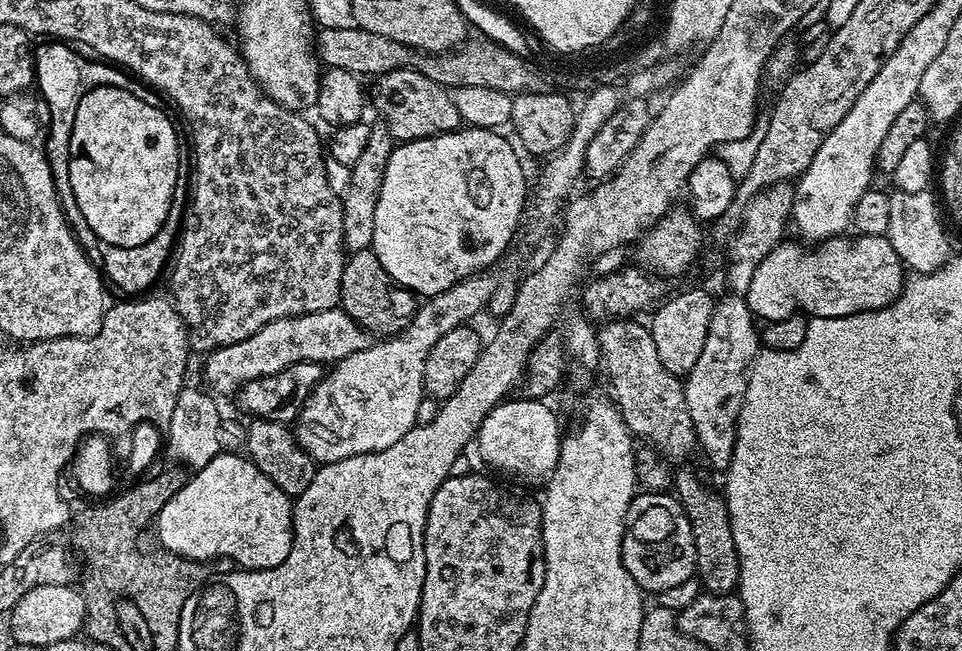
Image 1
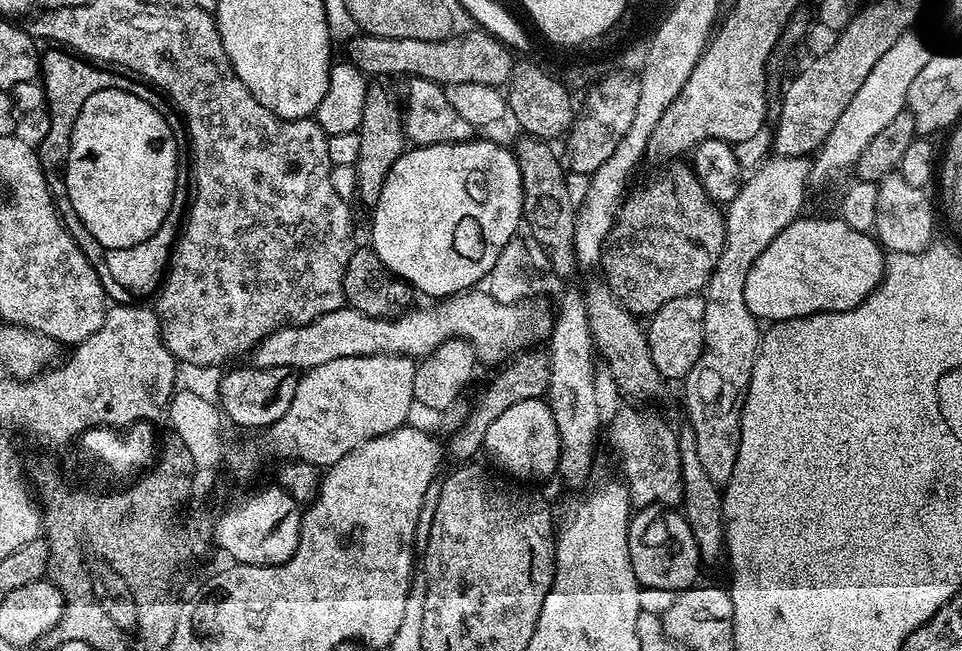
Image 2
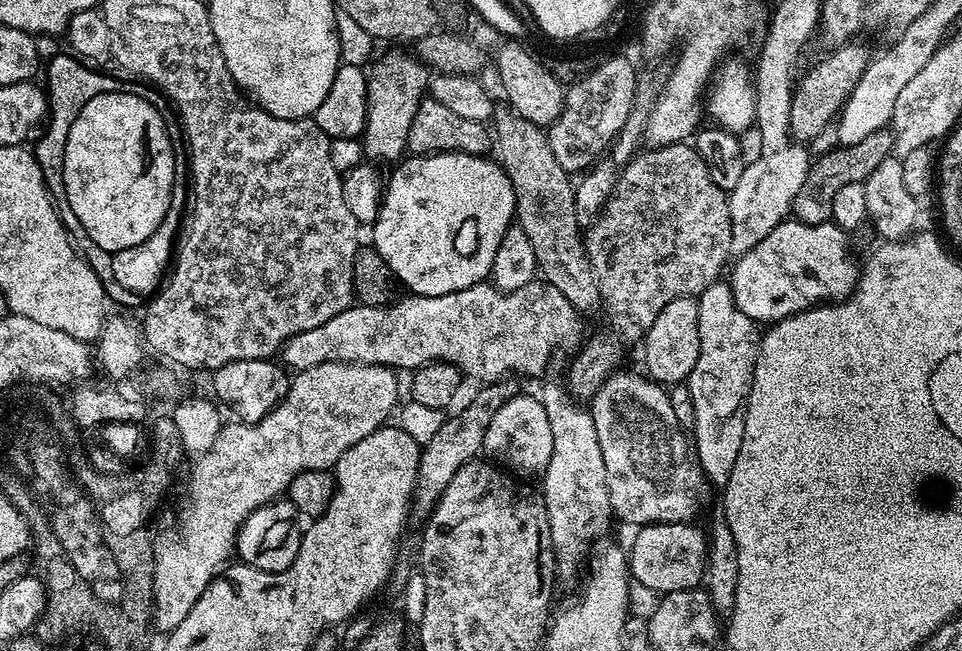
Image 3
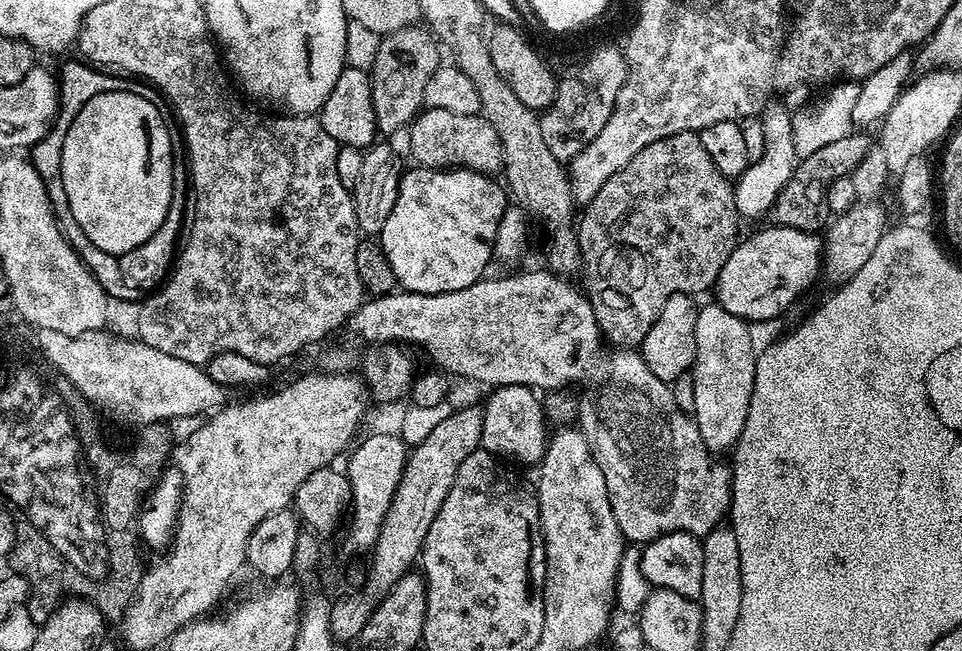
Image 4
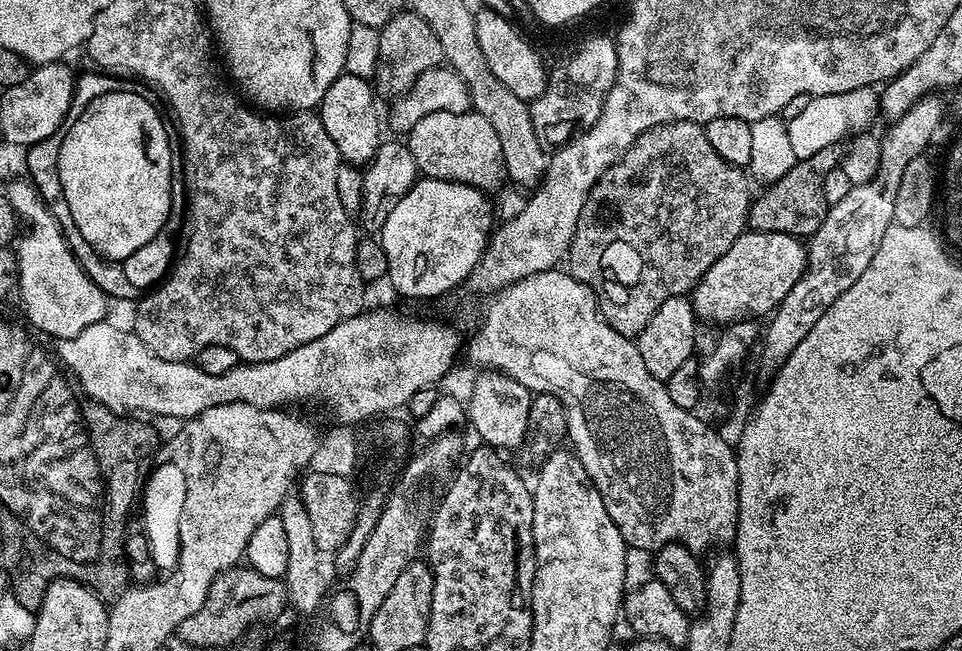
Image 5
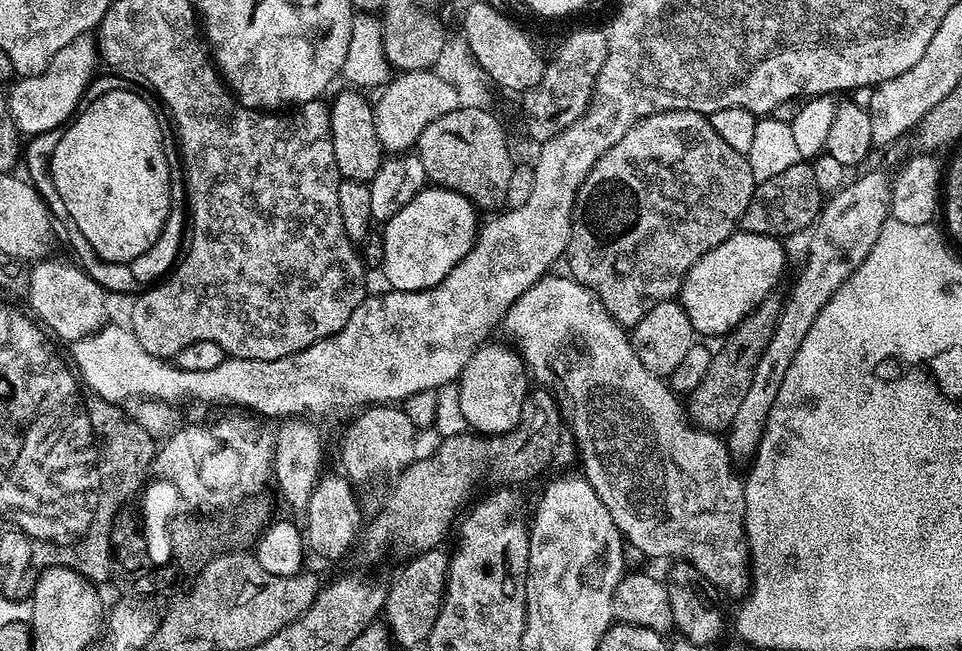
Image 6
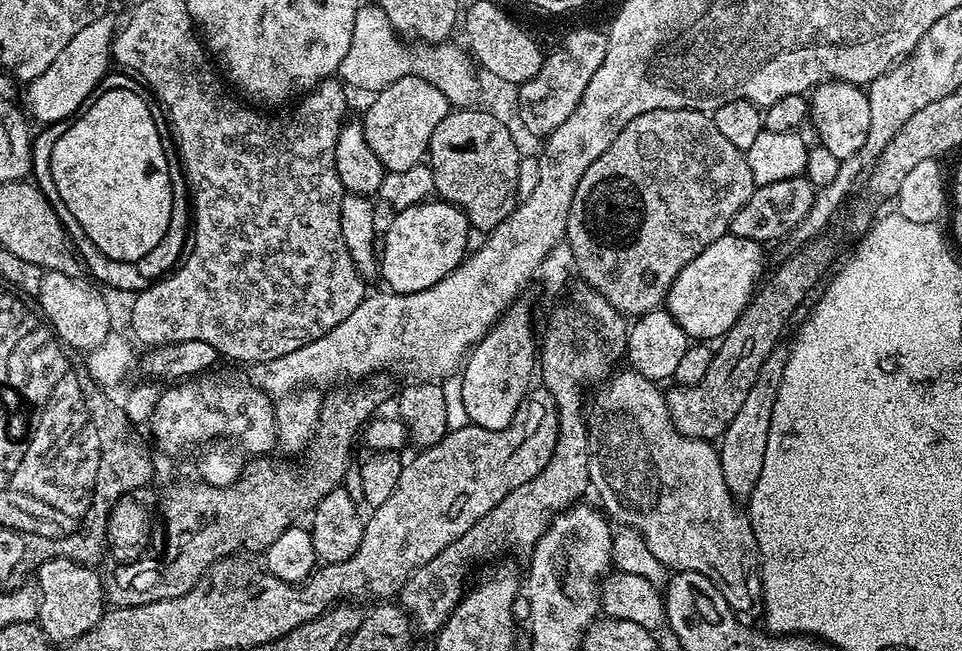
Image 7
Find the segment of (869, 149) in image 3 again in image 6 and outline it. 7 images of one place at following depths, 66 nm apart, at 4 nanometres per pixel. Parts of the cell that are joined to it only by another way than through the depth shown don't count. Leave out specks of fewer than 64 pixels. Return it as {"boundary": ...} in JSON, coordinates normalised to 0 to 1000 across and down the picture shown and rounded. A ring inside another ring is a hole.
{"boundary":[[[833,249],[821,255],[821,261],[813,261],[813,267],[805,267],[805,273],[789,278],[783,287],[780,316],[775,316],[771,329],[769,350],[780,359],[808,366],[823,363],[826,356],[839,358],[852,333],[853,318],[854,298],[850,292],[844,253]]]}

